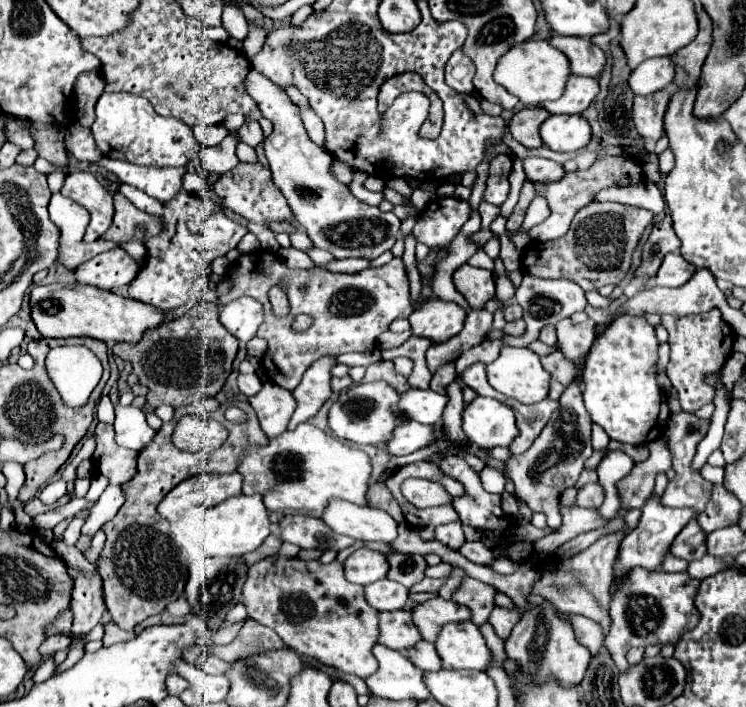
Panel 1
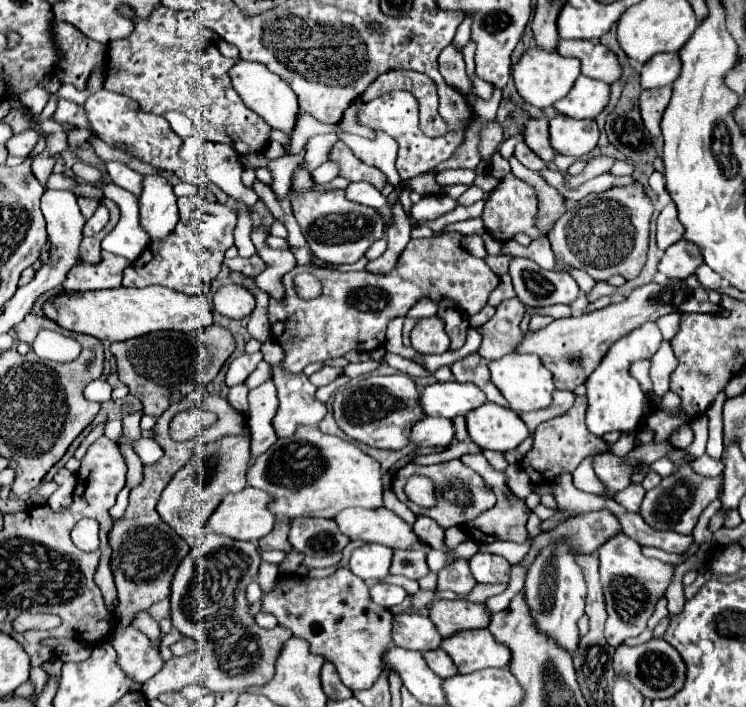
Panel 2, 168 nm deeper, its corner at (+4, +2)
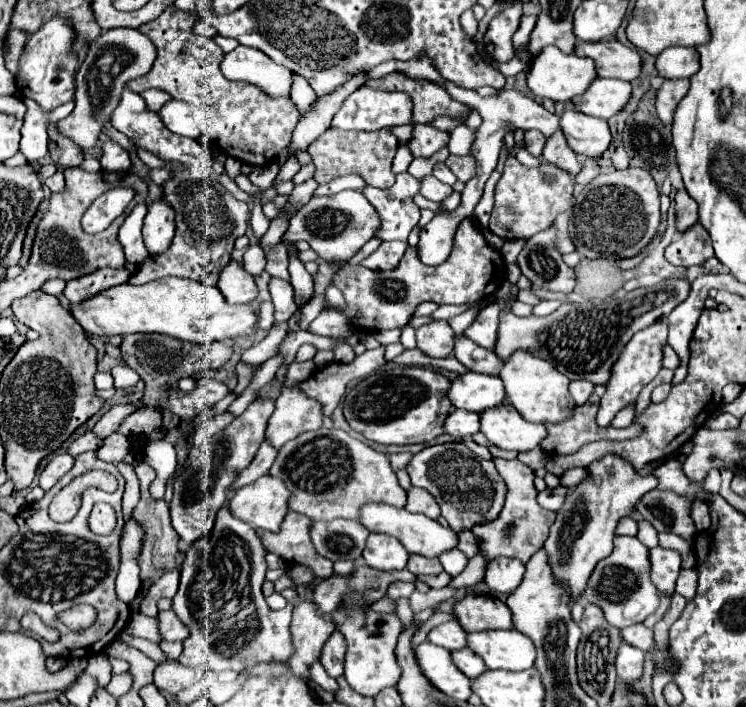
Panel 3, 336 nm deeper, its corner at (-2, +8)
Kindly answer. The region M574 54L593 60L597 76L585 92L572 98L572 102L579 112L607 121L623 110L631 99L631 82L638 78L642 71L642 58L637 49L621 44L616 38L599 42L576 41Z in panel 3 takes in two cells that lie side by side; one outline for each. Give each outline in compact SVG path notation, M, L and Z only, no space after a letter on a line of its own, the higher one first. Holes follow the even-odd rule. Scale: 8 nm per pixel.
M616 38L599 42L576 41L574 54L593 60L597 76L629 81L639 77L642 69L637 49L621 44Z
M596 76L587 90L572 98L572 102L579 112L607 121L631 99L631 86L629 81Z

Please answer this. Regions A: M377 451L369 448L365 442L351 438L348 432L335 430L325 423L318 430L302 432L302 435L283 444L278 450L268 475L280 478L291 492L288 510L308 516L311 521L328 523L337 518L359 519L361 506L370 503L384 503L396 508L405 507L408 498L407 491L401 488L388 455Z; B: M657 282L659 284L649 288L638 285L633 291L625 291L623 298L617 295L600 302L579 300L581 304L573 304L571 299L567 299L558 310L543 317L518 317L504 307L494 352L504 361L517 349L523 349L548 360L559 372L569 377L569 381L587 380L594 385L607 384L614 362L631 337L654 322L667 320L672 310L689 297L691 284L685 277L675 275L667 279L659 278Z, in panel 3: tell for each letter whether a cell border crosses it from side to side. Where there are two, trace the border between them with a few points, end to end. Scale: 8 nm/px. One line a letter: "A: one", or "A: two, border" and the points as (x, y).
A: one
B: one

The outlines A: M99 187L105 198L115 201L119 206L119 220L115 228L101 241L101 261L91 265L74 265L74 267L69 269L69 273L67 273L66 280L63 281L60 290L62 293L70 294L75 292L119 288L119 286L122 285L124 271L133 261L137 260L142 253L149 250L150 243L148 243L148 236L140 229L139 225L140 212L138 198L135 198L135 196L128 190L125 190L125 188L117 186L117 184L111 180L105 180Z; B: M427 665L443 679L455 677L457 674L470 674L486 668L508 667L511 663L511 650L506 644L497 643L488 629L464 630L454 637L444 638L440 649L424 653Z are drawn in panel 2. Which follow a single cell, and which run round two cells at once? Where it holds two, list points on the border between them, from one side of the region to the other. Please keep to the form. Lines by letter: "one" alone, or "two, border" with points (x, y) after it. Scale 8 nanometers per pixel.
A: two, border (102, 251), (121, 255), (132, 262)
B: two, border (440, 649), (449, 656), (460, 672)

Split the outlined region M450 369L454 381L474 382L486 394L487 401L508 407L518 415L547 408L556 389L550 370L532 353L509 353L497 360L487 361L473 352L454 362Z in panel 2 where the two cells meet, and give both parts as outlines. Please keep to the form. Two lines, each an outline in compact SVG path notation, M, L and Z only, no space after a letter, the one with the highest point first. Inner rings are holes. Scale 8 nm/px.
M473 352L462 360L454 362L450 369L453 372L454 381L474 382L486 394L487 401L508 407L504 396L499 393L498 388L491 381L488 361L479 353Z
M509 353L497 360L488 361L491 381L504 396L508 408L516 414L530 413L547 408L556 389L553 376L532 353Z

